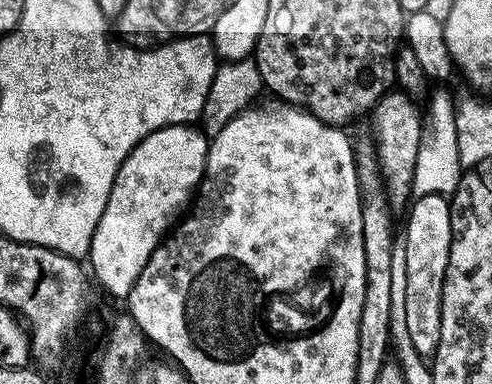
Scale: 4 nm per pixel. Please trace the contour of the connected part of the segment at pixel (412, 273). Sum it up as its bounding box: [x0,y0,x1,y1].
[402,194,453,359]

